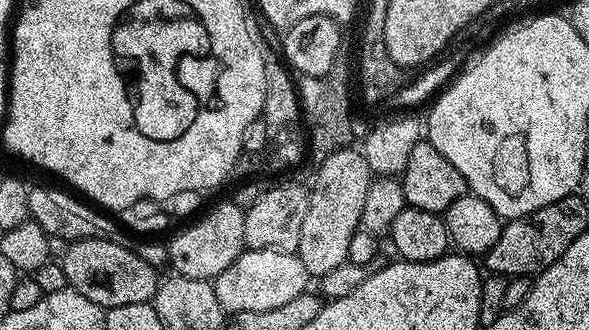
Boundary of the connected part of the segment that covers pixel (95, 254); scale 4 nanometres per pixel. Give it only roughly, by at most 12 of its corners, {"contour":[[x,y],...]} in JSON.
{"contour":[[78,238],[67,287],[109,308],[154,301],[159,271],[122,242]]}

